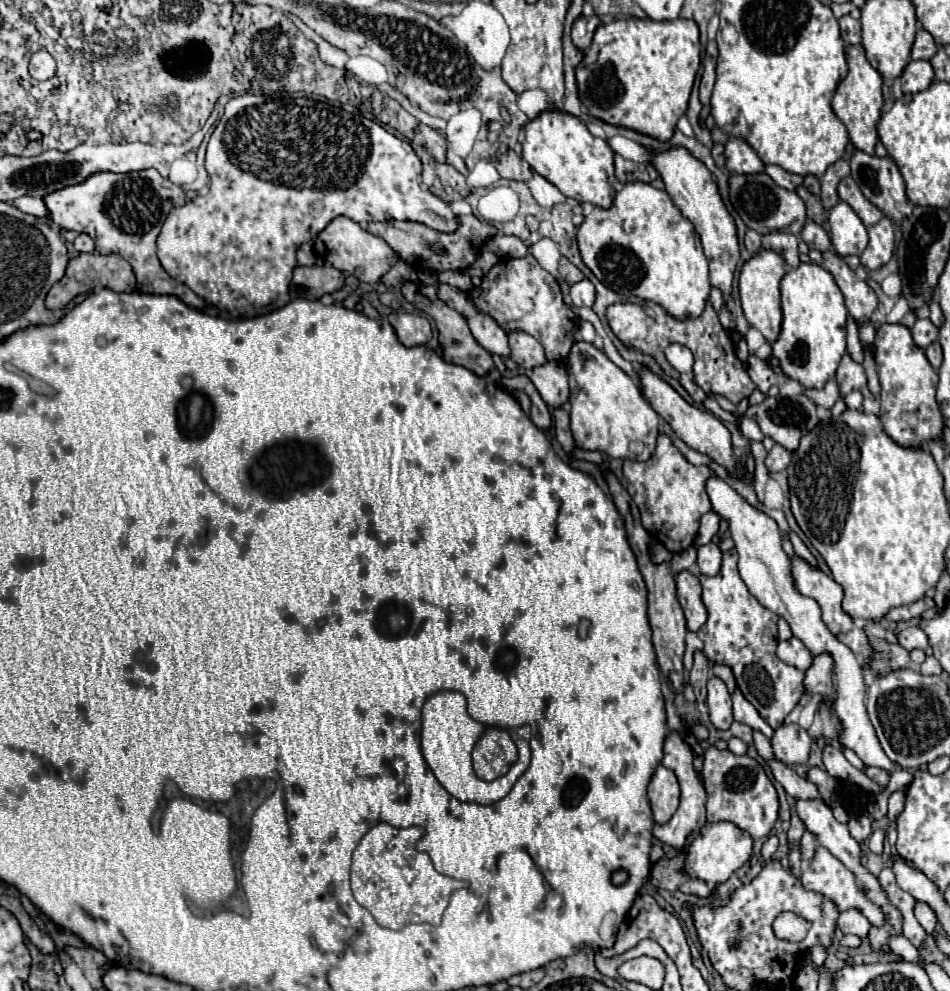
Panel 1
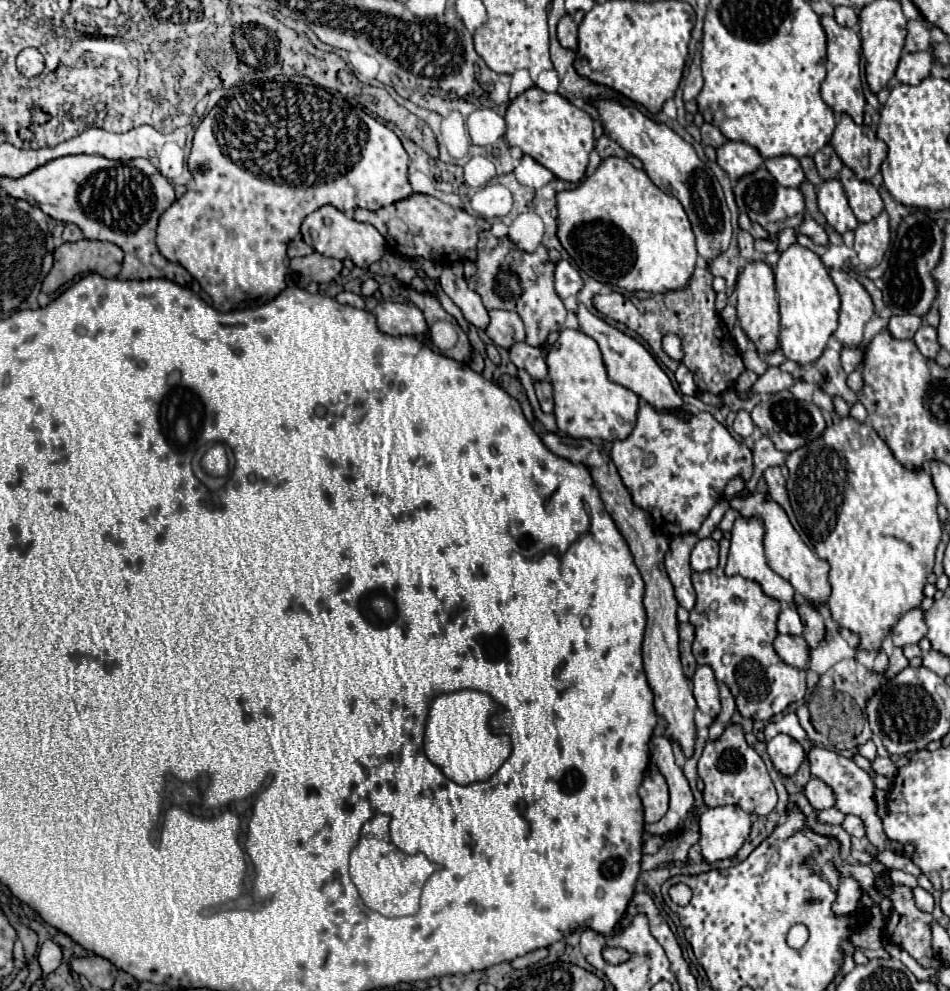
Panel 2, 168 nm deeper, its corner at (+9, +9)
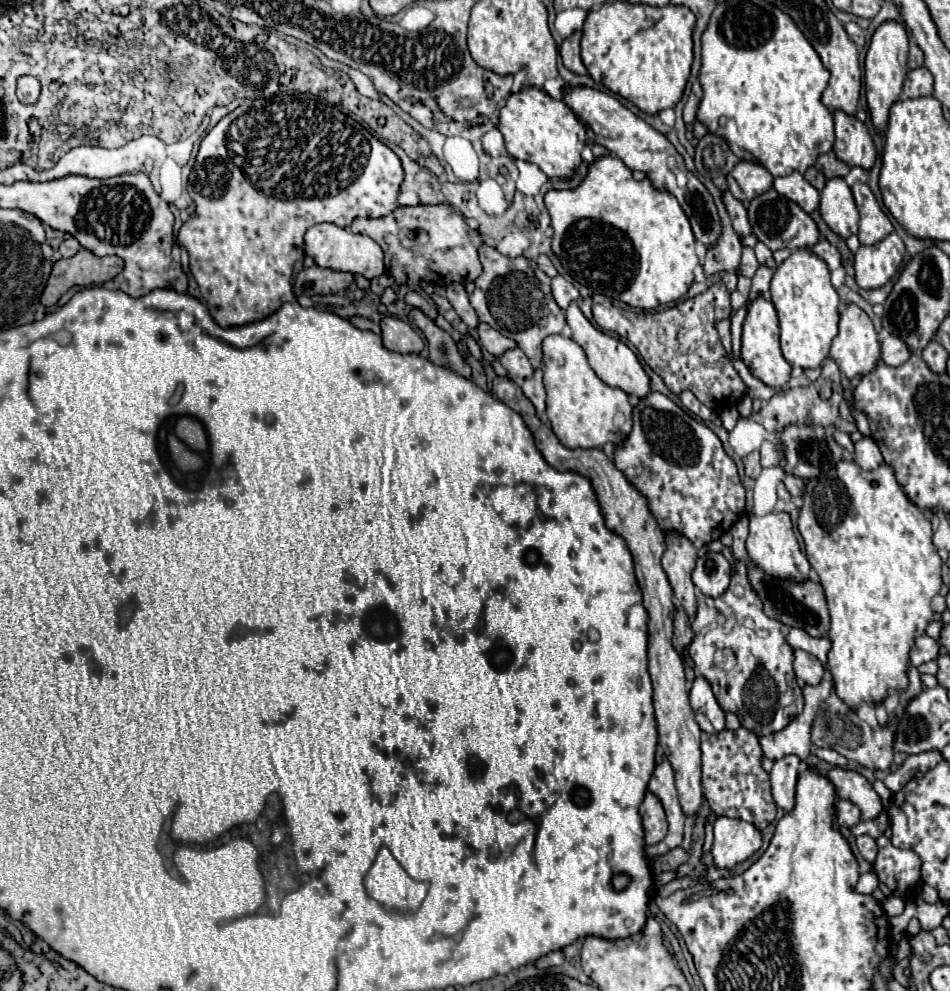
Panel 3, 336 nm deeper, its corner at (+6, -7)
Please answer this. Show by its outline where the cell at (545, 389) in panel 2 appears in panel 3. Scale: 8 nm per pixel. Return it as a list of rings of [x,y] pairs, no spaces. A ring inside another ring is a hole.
[[[542,366],[534,368],[534,376],[524,380],[520,386],[522,386],[522,392],[526,394],[526,398],[534,404],[538,418],[542,422],[548,422],[546,420],[546,390],[544,390],[542,377]]]

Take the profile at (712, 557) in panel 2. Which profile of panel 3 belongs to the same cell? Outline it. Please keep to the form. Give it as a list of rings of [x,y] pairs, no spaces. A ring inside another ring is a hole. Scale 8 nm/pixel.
[[[708,552],[706,556],[698,558],[692,580],[702,594],[716,598],[724,594],[730,584],[730,562],[722,554]]]

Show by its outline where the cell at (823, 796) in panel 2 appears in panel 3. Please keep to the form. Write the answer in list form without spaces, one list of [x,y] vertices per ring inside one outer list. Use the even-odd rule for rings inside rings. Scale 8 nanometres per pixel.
[[[836,800],[834,810],[836,810],[836,824],[838,826],[850,828],[860,822],[860,810],[848,800]]]

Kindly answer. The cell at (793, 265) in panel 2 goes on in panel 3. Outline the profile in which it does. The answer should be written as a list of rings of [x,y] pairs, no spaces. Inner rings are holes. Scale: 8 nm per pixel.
[[[796,250],[792,252],[774,272],[770,294],[774,308],[780,318],[780,346],[784,358],[792,366],[800,368],[820,368],[826,360],[832,340],[838,334],[838,292],[830,282],[830,270],[814,256],[810,250]]]

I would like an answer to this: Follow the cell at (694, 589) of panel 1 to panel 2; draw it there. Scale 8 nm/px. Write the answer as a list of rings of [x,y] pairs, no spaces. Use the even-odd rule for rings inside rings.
[[[681,534],[673,536],[669,550],[665,554],[665,570],[673,582],[675,588],[675,598],[679,604],[687,610],[695,606],[695,590],[691,584],[691,566],[689,566],[689,554],[693,546],[697,544],[695,534]]]

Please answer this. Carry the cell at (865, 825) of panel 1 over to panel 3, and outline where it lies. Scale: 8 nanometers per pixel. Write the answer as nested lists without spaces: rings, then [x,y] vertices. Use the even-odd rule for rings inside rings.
[[[858,836],[858,838],[856,838],[856,846],[858,846],[858,852],[860,852],[870,864],[876,860],[878,848],[876,848],[876,840],[874,840],[874,838],[870,838],[870,836]]]

